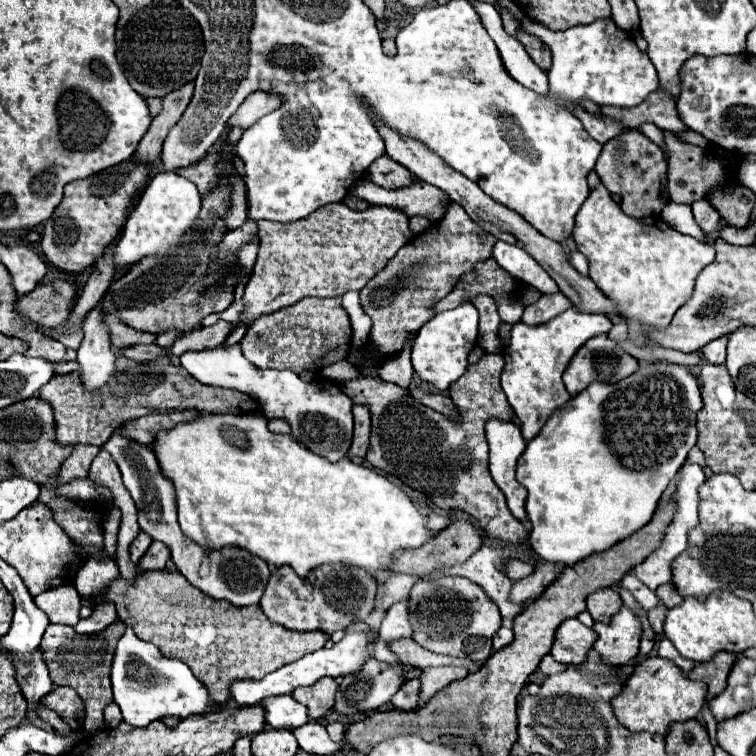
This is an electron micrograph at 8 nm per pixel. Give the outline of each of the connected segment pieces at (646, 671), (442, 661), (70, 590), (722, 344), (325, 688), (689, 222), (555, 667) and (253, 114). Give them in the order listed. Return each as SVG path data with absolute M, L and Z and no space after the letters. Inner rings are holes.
M649 656L639 662L633 674L625 680L623 690L611 700L617 720L631 732L651 732L665 736L669 724L695 718L705 704L707 684L689 680L673 662L661 656Z
M413 638L391 640L387 646L389 646L389 650L399 658L399 662L403 662L403 664L407 664L407 666L415 666L415 668L429 668L429 666L463 666L463 668L473 670L473 662L471 662L471 660L433 654L433 652L421 648Z
M71 584L41 592L35 598L35 604L49 616L51 624L75 626L79 622L81 596L77 594L77 590Z
M727 336L709 342L701 352L703 352L703 358L707 362L711 362L711 364L723 364L725 362L725 348L727 348Z
M321 678L313 686L307 688L297 688L291 696L307 706L309 718L319 720L323 718L329 710L333 710L335 704L335 694L337 694L337 682L333 678Z
M669 202L669 204L663 208L661 218L663 218L673 230L677 230L677 232L681 232L681 234L687 234L687 236L693 236L695 240L713 244L713 242L719 238L719 232L703 232L703 230L697 226L689 204ZM663 216L665 216L665 218L663 218ZM705 236L713 236L713 240L705 240Z
M547 654L547 656L541 660L541 664L539 664L539 670L541 670L545 676L551 676L551 674L563 672L565 668L567 668L567 666L565 666L565 664L559 664L559 662L555 662L551 654Z
M257 90L253 94L247 96L247 100L239 106L239 110L235 112L235 116L229 120L229 126L241 126L241 128L249 128L253 126L261 116L277 110L283 104L283 98L273 94L273 92L263 92Z

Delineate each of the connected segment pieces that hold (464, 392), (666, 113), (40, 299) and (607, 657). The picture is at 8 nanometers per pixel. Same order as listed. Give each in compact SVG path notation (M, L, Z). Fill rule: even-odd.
M483 354L477 364L467 368L465 376L461 376L457 382L451 384L451 398L447 398L443 394L423 392L421 388L403 390L395 384L379 380L377 376L359 376L355 380L347 380L347 382L341 384L341 390L355 404L363 404L371 412L373 430L371 430L371 446L369 446L369 452L367 452L367 462L371 466L375 466L375 468L379 468L387 474L393 474L403 484L407 484L409 488L423 492L439 508L467 512L469 516L473 516L477 520L479 528L485 532L487 538L503 540L507 544L521 544L523 540L529 538L529 530L509 512L509 508L505 504L505 496L497 488L497 484L493 482L493 478L489 474L489 468L487 468L487 458L489 458L489 446L487 446L487 440L485 440L487 420L491 420L491 418L505 420L505 422L513 420L513 408L509 406L507 396L499 386L499 376L501 376L503 366L505 366L505 360L503 360L501 354Z
M655 90L649 94L637 108L611 108L601 106L601 114L609 116L629 128L639 128L645 122L653 122L661 130L671 130L675 134L681 134L685 130L685 124L681 122L675 100L665 94L663 90Z
M53 280L39 284L33 292L19 298L17 312L47 330L65 324L73 310L73 300L77 300L77 286L65 280Z
M623 606L617 614L613 614L609 624L595 622L593 630L597 632L597 642L593 650L609 664L609 666L625 666L639 654L639 638L641 638L641 622L637 616Z

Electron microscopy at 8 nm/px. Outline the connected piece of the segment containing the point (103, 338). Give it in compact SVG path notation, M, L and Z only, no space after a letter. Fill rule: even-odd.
M101 306L93 308L83 320L83 342L79 350L67 349L66 359L76 359L83 370L83 384L89 390L103 388L115 372L115 352L109 340L109 328L105 328Z

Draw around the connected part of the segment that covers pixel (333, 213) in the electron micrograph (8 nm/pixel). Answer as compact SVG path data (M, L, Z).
M343 202L337 204L325 204L325 208L319 208L317 212L309 214L303 220L281 224L281 222L269 222L261 220L259 226L259 256L255 262L255 268L251 272L251 278L245 286L245 312L241 314L241 320L253 322L261 314L271 314L275 310L281 310L285 306L291 306L299 302L305 296L319 296L319 298L331 298L331 296L343 296L349 290L363 290L365 284L385 268L385 264L397 254L397 250L411 240L411 228L409 218L403 212L397 212L393 208L385 206L369 206L367 210L351 210Z

